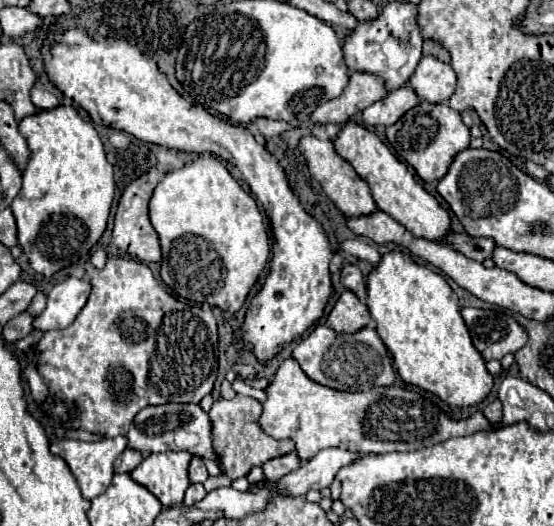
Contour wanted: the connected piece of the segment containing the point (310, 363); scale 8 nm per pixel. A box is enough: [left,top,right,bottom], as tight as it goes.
[294,324,396,392]

